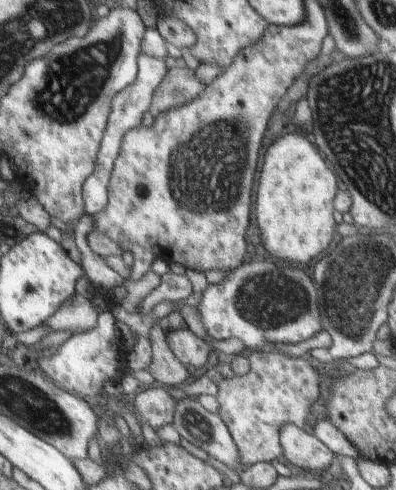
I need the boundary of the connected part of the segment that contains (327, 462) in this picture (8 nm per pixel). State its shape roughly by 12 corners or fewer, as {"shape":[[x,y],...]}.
{"shape":[[294,424],[279,429],[283,459],[300,469],[335,469],[332,452]]}

